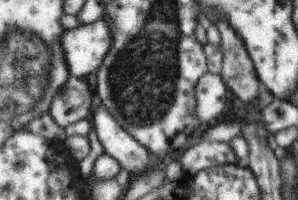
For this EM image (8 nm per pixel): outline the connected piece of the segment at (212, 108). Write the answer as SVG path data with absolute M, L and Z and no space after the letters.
M207 72L196 87L198 106L196 113L206 126L226 110L226 86L220 74Z

